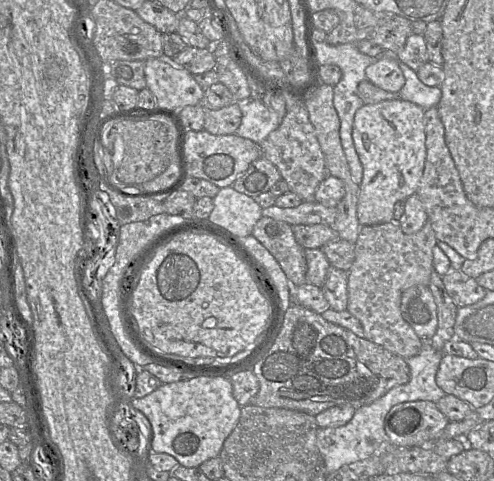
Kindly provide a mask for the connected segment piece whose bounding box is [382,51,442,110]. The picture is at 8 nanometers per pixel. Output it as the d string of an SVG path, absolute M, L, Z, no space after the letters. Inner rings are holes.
M385 51L382 57L395 58L404 74L406 82L400 91L401 99L413 102L424 110L438 106L442 96L440 87L425 85L413 69L398 59L397 53Z

